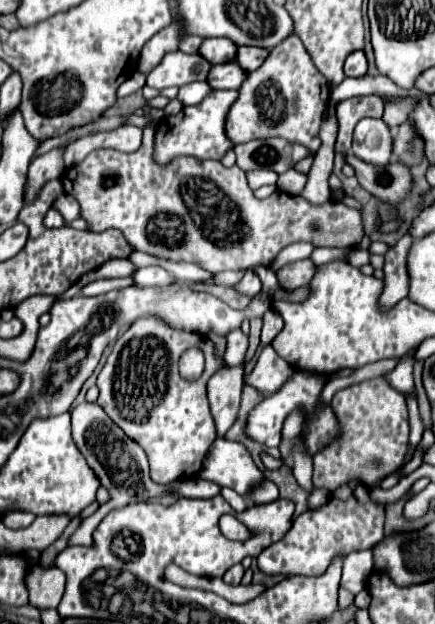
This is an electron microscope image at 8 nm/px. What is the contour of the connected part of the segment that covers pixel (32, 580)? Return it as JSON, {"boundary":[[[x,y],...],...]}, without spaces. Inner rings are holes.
{"boundary":[[[37,564],[27,574],[29,602],[37,608],[57,608],[65,590],[65,574],[59,568],[41,570]]]}

